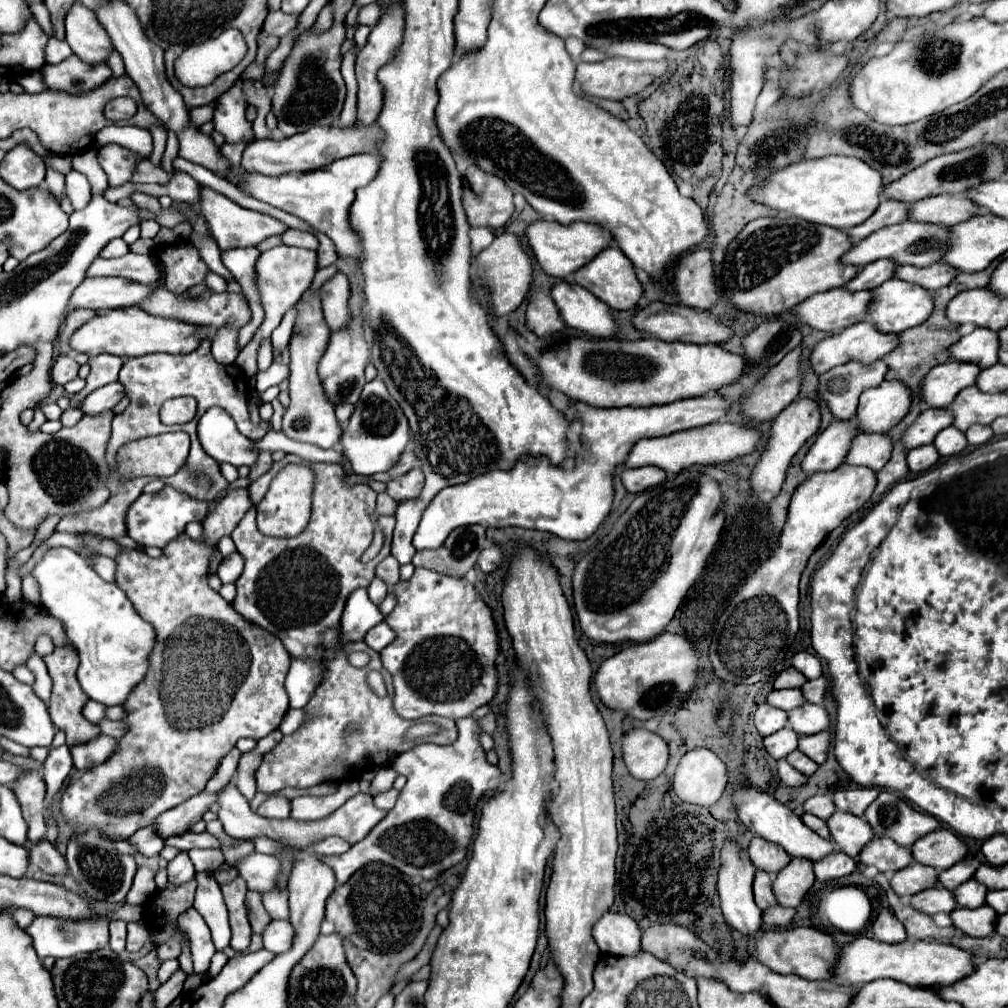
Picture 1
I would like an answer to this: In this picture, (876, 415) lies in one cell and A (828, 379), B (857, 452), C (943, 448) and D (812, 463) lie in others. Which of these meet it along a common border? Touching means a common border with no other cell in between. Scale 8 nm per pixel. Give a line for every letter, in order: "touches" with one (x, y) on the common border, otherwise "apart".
A: touches (861, 393)
B: touches (873, 432)
C: apart
D: touches (856, 426)

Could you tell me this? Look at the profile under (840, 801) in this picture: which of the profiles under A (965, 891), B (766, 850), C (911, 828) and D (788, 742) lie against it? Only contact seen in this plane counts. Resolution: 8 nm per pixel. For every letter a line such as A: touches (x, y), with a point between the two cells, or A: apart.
A: apart
B: apart
C: touches (871, 802)
D: apart

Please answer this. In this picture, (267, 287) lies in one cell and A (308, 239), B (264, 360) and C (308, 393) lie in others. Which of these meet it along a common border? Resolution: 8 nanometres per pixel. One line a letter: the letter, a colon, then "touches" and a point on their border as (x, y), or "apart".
A: touches (299, 246)
B: touches (257, 351)
C: touches (300, 298)

